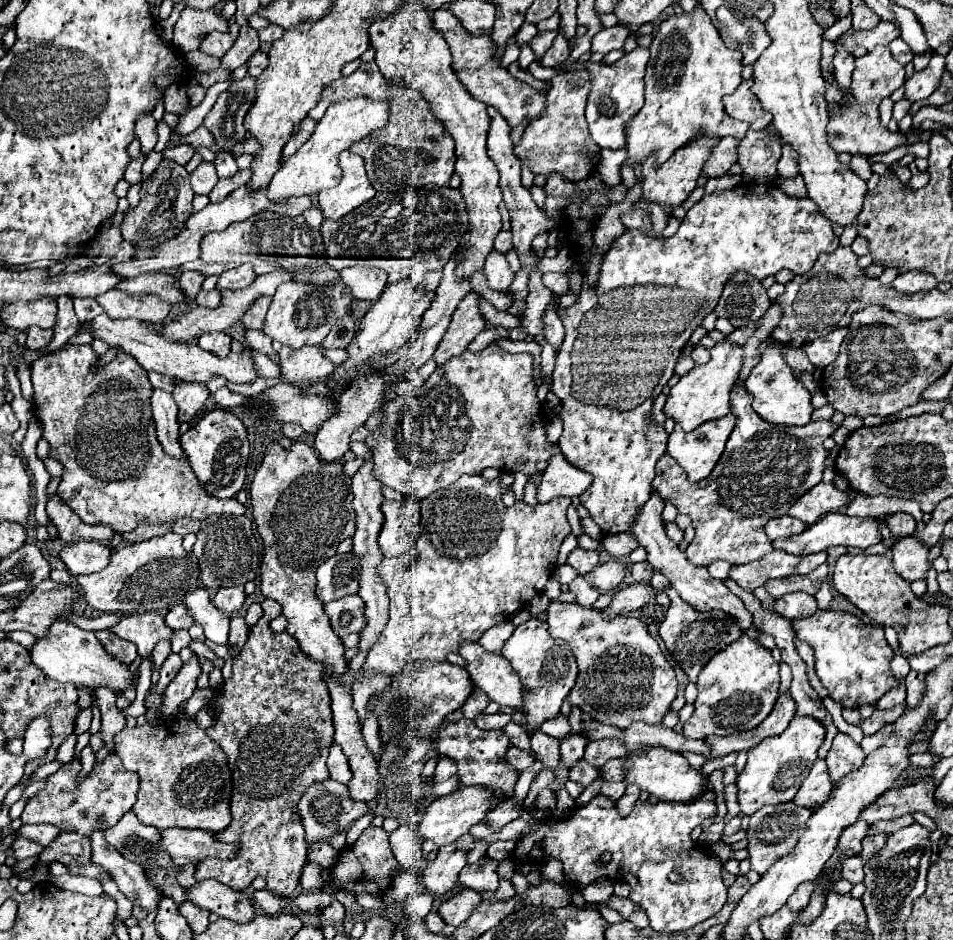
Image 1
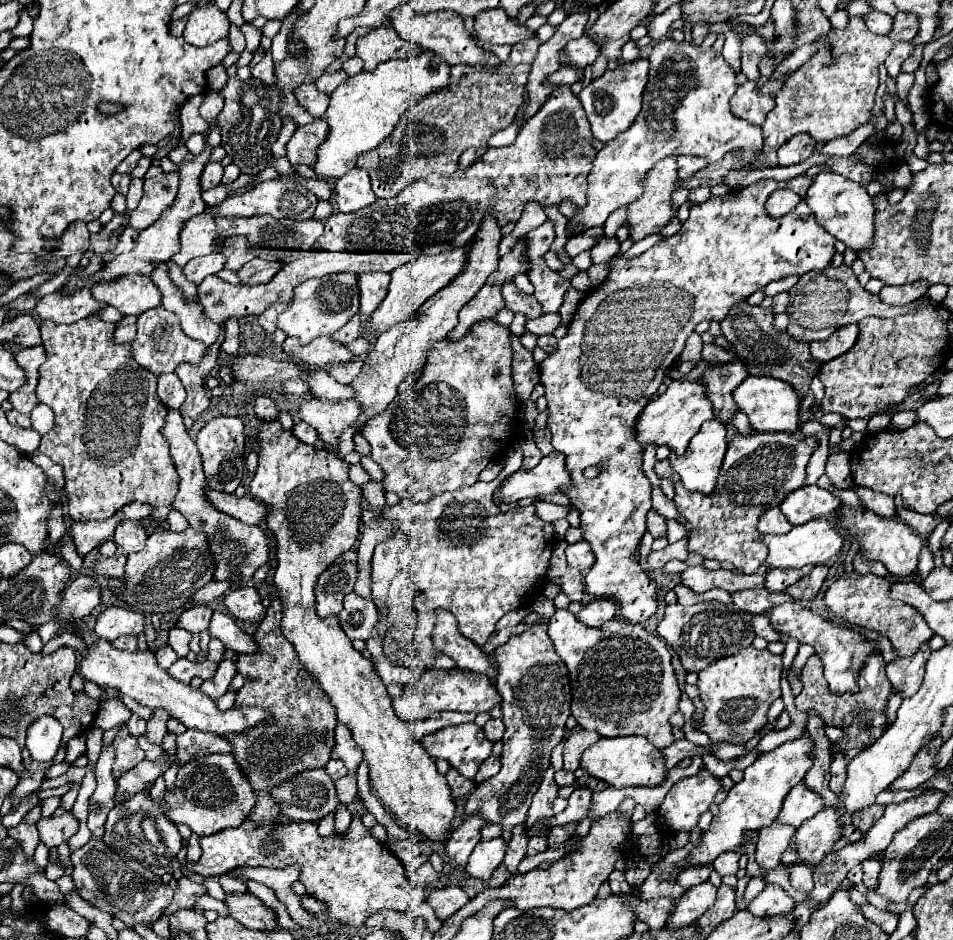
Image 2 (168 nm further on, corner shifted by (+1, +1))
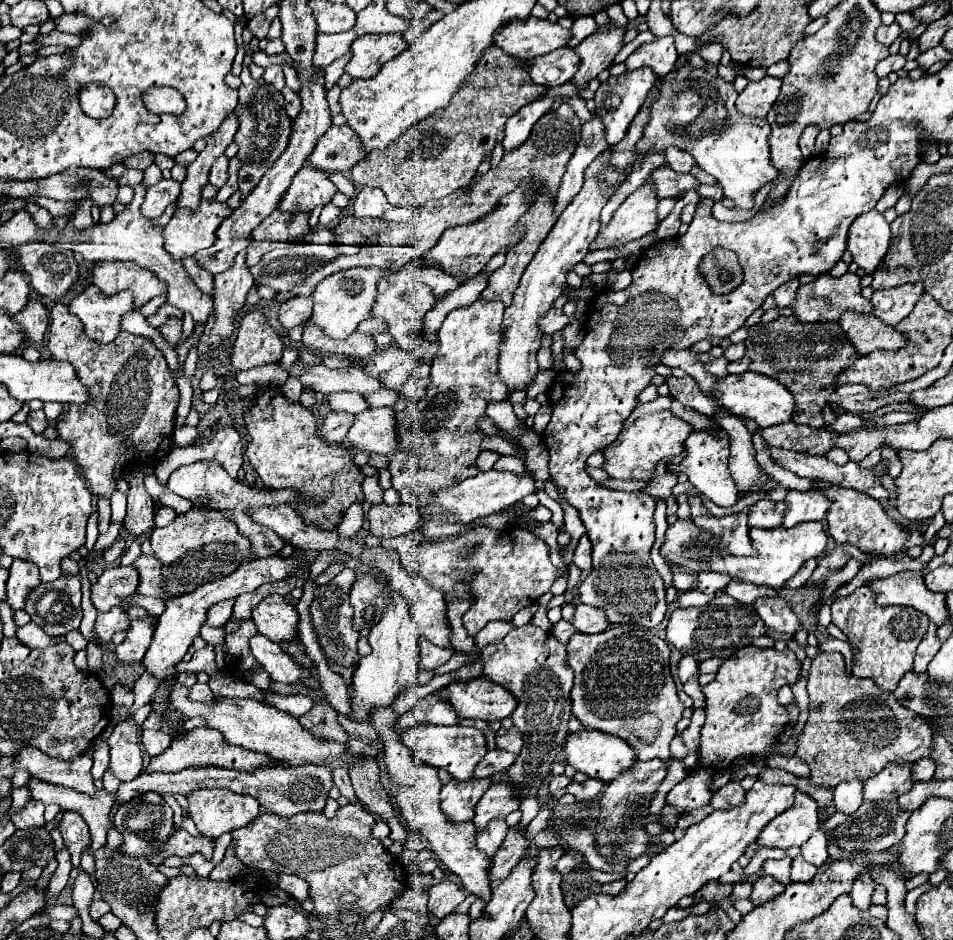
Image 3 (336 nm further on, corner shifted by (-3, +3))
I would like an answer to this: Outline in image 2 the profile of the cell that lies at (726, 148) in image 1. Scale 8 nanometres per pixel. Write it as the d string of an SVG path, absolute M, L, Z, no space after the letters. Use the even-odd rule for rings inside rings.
M677 157L677 175L679 179L691 177L693 173L697 173L697 169L703 169L707 165L707 161L701 161L701 157Z

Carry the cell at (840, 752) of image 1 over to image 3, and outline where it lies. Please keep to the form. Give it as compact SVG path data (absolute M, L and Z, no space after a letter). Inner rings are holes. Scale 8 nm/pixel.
M853 779L853 781L839 783L835 787L835 797L833 797L833 803L835 803L837 811L847 813L847 815L855 813L859 809L859 805L863 803L861 787L863 787L863 781L861 779Z

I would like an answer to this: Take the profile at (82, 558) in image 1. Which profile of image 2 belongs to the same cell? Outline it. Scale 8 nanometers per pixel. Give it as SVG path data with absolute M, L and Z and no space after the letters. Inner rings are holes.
M97 553L95 555L95 571L101 575L113 575L113 577L123 579L125 577L125 561L127 561L125 553L113 555L113 557L103 557L101 553ZM121 561L123 561L123 565L121 565Z

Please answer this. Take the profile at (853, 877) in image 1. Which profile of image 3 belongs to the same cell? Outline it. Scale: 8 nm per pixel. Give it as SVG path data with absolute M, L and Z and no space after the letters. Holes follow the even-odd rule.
M865 875L865 879L857 879L857 883L853 883L853 891L851 891L853 905L865 911L871 905L873 887L875 887L875 881L869 875Z

